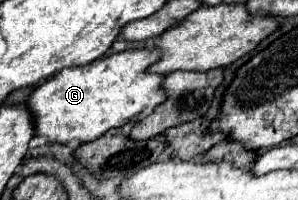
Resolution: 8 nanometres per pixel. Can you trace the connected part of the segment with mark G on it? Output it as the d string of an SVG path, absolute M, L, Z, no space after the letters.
M123 50L97 58L87 66L63 70L45 80L25 100L35 134L45 136L49 144L69 144L73 140L85 144L111 128L147 118L165 100L165 92L161 90L163 76L145 72L157 58L157 50Z

